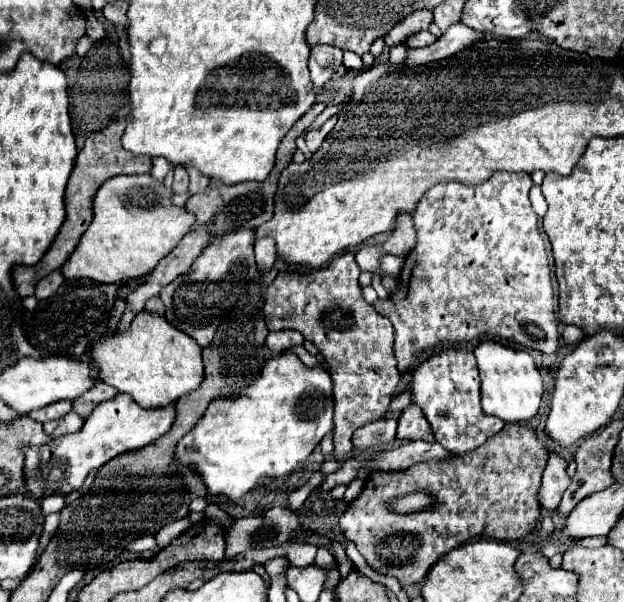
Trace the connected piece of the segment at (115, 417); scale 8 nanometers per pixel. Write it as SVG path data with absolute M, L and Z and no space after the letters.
M121 393L93 409L93 413L85 419L85 425L79 433L71 433L65 437L53 439L43 447L27 447L25 449L25 485L33 493L33 497L43 499L55 493L71 493L81 489L89 471L99 469L113 457L143 449L151 441L159 439L163 433L171 429L175 421L175 405L143 409L135 403L133 397Z

